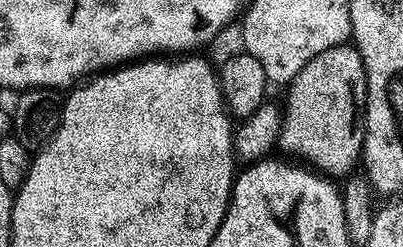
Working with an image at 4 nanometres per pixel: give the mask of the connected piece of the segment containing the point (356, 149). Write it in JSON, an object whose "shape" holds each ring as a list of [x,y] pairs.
{"shape":[[[346,43],[339,47],[331,47],[327,51],[322,51],[321,54],[315,55],[315,59],[311,59],[311,63],[307,63],[303,67],[303,71],[299,71],[299,75],[295,75],[295,79],[289,82],[287,92],[289,94],[286,95],[285,101],[283,100],[283,112],[281,115],[280,148],[282,150],[285,148],[290,153],[290,155],[288,154],[290,158],[300,159],[302,162],[312,166],[314,170],[320,171],[330,178],[337,179],[340,173],[345,173],[344,175],[352,174],[354,172],[353,164],[356,161],[358,164],[362,160],[363,150],[365,148],[365,68],[363,67],[363,59],[359,55],[357,48],[352,44]]]}

